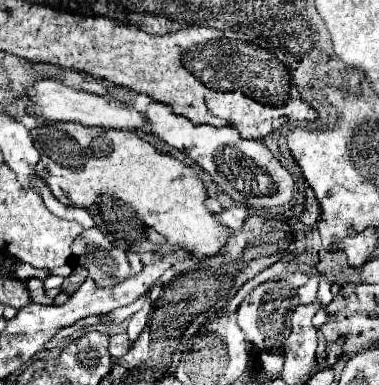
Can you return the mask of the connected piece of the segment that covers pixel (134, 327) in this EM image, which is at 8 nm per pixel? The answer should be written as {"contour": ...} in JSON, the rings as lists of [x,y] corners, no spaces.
{"contour":[[[147,299],[145,305],[141,307],[141,311],[133,313],[131,319],[129,319],[129,325],[127,325],[127,335],[129,335],[129,341],[135,341],[141,333],[143,333],[143,327],[147,325],[147,319],[149,319],[149,311],[151,311],[151,301]]]}

